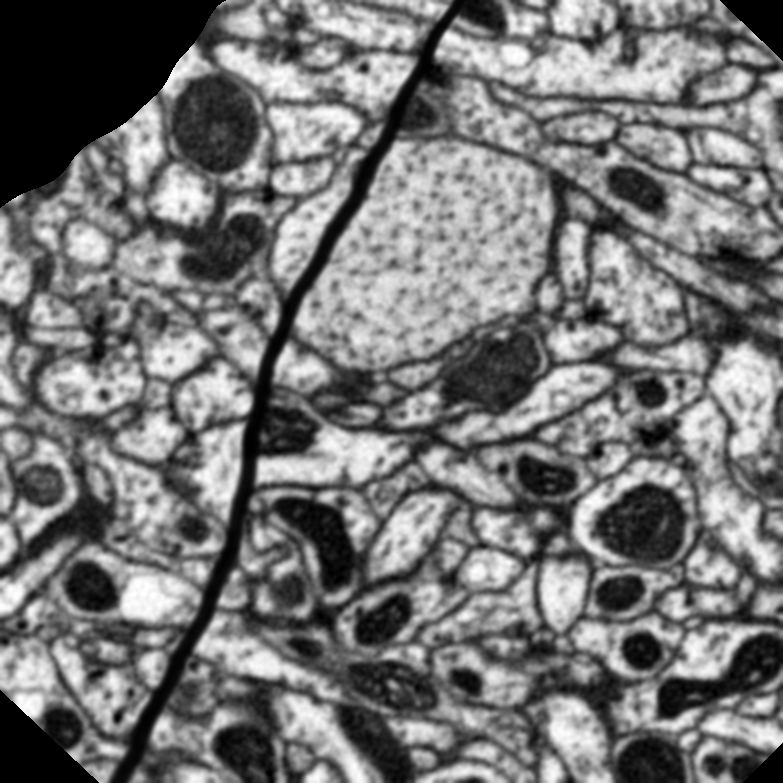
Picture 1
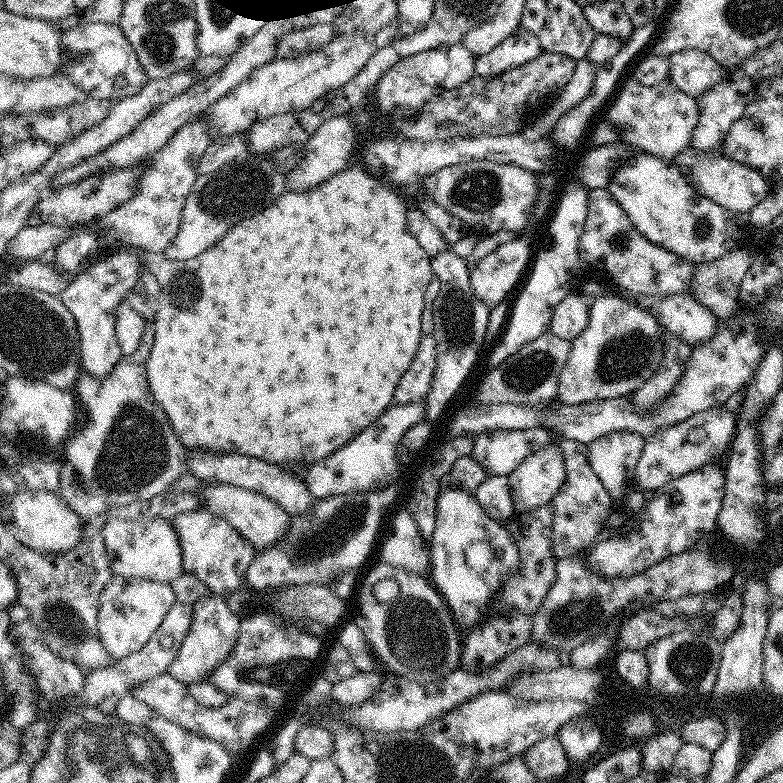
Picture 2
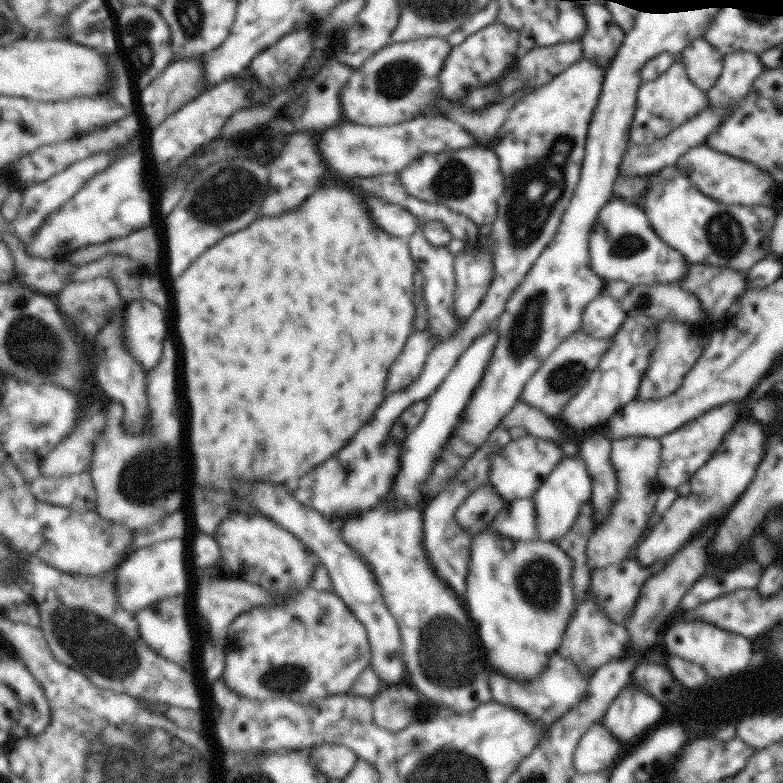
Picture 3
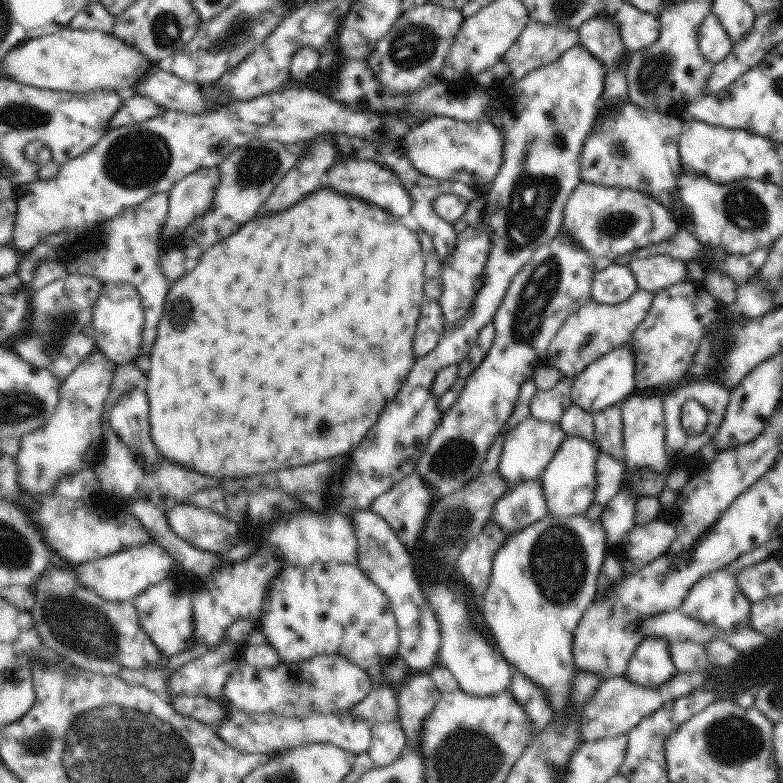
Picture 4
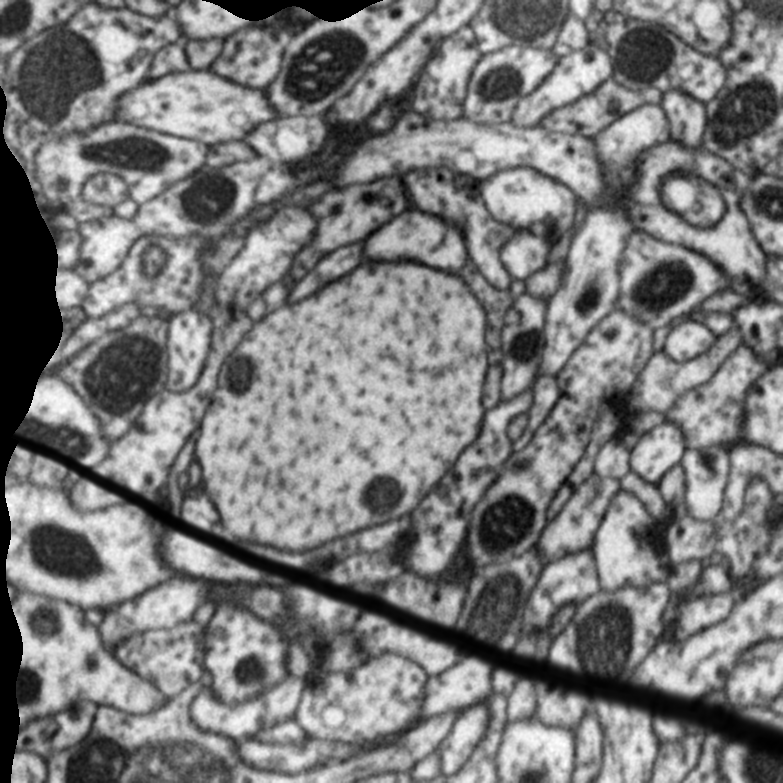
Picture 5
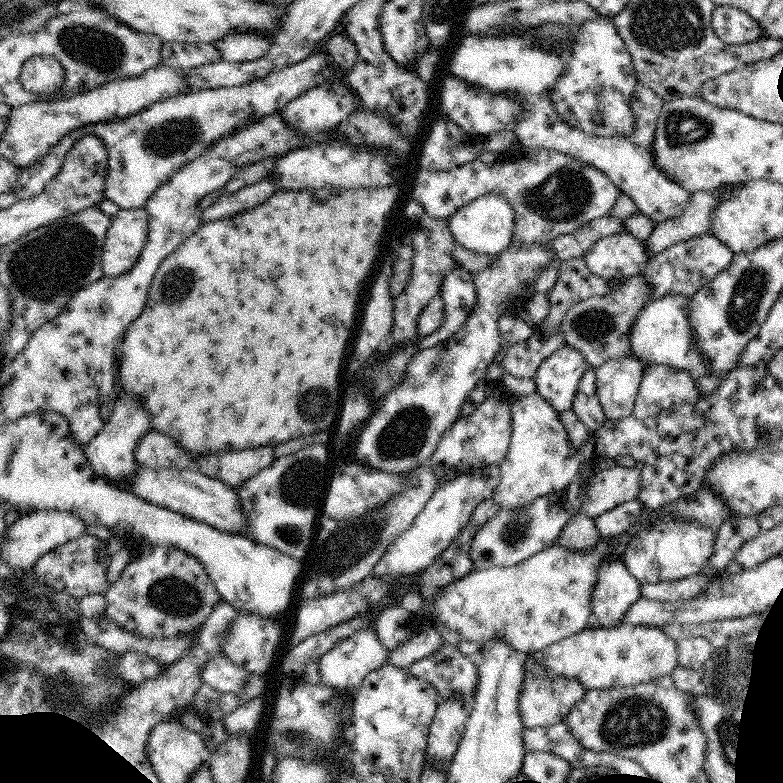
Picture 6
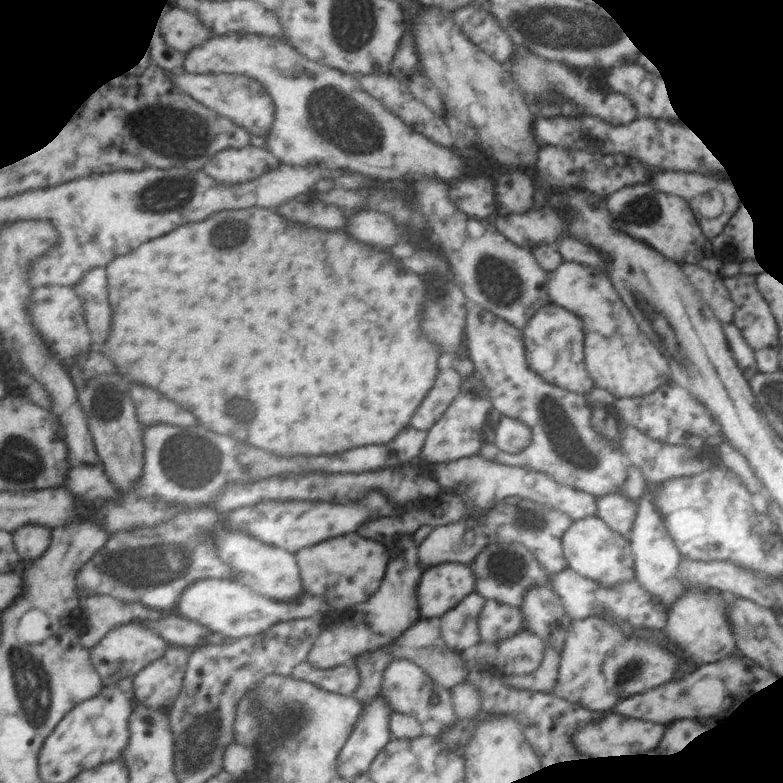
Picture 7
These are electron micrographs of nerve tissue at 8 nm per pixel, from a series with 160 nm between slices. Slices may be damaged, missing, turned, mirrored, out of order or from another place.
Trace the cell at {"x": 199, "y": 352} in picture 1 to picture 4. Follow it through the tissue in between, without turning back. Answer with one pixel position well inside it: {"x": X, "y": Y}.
{"x": 120, "y": 578}

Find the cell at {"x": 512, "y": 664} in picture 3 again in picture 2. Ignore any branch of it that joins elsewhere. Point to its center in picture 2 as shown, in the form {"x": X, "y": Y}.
{"x": 472, "y": 553}

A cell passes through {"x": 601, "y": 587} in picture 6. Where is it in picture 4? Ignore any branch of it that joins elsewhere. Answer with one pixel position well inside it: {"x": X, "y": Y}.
{"x": 651, "y": 665}

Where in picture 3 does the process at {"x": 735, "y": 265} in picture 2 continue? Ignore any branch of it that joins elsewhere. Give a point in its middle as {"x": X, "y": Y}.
{"x": 717, "y": 287}

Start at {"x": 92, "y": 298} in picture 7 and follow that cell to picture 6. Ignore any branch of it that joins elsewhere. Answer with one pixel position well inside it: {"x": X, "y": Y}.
{"x": 157, "y": 451}

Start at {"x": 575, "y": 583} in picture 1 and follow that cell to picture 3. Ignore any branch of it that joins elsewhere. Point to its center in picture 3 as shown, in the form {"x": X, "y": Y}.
{"x": 636, "y": 458}

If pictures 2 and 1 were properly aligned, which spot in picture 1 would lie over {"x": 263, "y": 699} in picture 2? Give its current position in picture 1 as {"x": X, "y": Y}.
{"x": 147, "y": 528}

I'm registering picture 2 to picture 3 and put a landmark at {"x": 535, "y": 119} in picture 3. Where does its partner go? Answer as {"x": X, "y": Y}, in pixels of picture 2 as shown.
{"x": 562, "y": 133}

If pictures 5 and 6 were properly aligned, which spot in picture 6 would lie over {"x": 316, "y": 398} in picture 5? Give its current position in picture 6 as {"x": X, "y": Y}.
{"x": 256, "y": 294}

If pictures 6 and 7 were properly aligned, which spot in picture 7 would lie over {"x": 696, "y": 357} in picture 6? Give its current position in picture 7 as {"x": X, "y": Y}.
{"x": 567, "y": 664}

